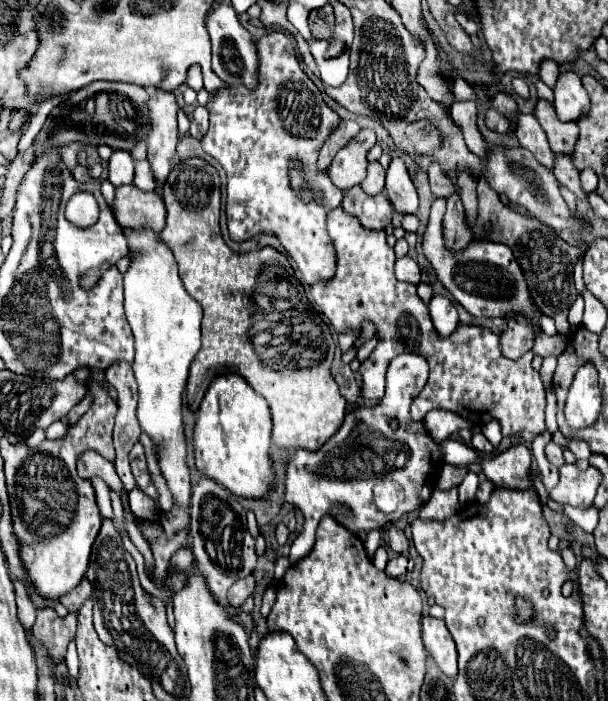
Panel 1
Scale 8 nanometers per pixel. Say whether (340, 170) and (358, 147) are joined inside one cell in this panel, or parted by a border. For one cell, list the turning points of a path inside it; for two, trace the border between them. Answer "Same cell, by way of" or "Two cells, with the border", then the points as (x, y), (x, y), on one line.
Same cell, by way of (342, 173)

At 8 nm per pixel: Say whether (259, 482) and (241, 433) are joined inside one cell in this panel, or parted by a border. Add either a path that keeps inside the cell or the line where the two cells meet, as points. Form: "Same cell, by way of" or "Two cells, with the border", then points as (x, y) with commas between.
Same cell, by way of (239, 451)

